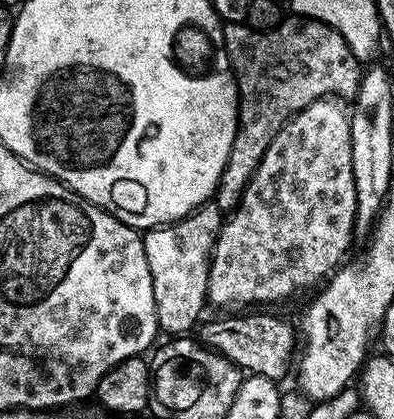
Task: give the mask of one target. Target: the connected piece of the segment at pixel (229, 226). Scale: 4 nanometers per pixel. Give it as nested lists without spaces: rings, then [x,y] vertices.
[[[333,100],[312,102],[281,127],[263,152],[241,203],[222,221],[213,246],[207,295],[212,305],[213,302],[217,306],[231,302],[275,302],[312,282],[320,283],[342,265],[341,257],[348,252],[349,241],[355,238],[356,186],[352,174],[350,115],[336,104]]]

